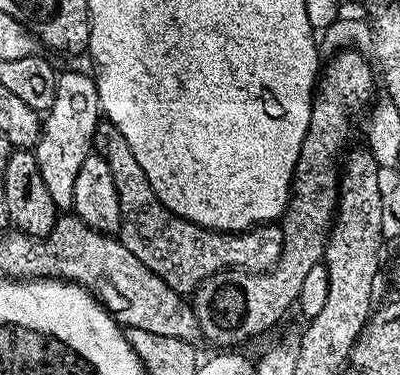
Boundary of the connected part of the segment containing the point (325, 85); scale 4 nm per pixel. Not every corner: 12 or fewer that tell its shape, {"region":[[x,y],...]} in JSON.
{"region":[[364,52],[330,56],[313,94],[283,251],[266,273],[224,269],[193,290],[204,340],[267,332],[337,211],[349,116],[374,100]]}

